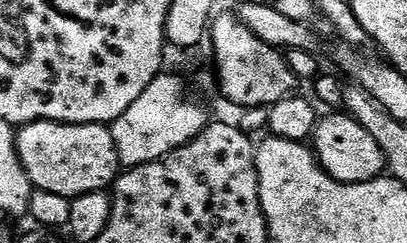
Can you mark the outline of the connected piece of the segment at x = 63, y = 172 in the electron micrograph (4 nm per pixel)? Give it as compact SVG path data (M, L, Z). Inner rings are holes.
M32 122L16 131L19 160L37 190L55 192L67 199L75 199L91 192L105 192L119 177L119 163L115 152L113 131L108 125L96 122L86 126L68 126L66 122Z

